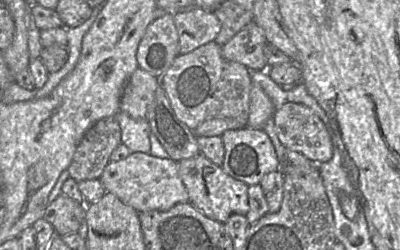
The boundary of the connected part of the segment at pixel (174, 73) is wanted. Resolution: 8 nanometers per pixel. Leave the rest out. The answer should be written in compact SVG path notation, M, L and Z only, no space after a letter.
M215 41L177 55L160 78L160 84L176 116L191 130L212 118L232 118L244 125L248 123L252 87L249 70L238 62L224 59L221 46Z

